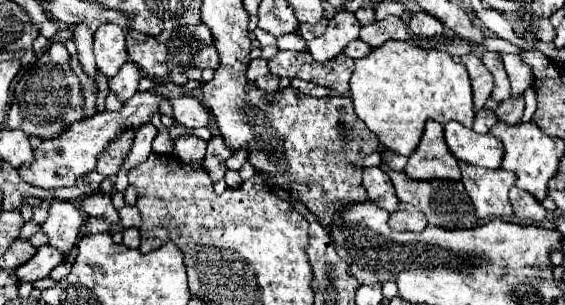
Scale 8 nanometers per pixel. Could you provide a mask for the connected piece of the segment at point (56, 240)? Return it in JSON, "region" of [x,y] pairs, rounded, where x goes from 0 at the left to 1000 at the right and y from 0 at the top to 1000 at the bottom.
{"region":[[[96,659],[85,685],[85,718],[74,731],[74,757],[85,770],[88,803],[106,816],[117,843],[131,810],[149,711],[142,685],[124,659]]]}

